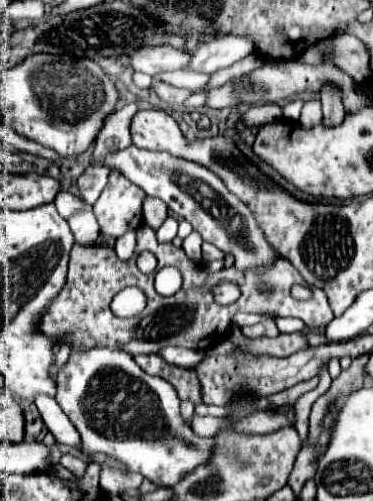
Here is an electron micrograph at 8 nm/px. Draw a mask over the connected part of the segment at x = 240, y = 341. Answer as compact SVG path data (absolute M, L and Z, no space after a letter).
M237 326L231 328L229 340L233 340L243 352L251 354L269 354L269 356L291 356L299 350L307 350L309 342L301 332L295 334L279 334L277 338L257 338L257 340L245 340L241 330Z

